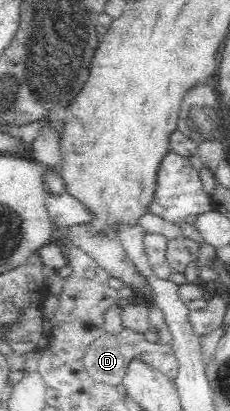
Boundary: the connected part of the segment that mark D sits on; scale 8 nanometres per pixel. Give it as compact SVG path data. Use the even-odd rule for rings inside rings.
M120 329L116 335L114 333L104 333L102 337L92 341L88 351L86 351L83 364L88 376L96 382L111 384L121 389L123 378L125 377L130 362L140 360L146 366L159 370L166 378L174 381L179 371L178 359L175 357L173 348L170 344L156 342L149 343L145 337L131 331L130 329Z

